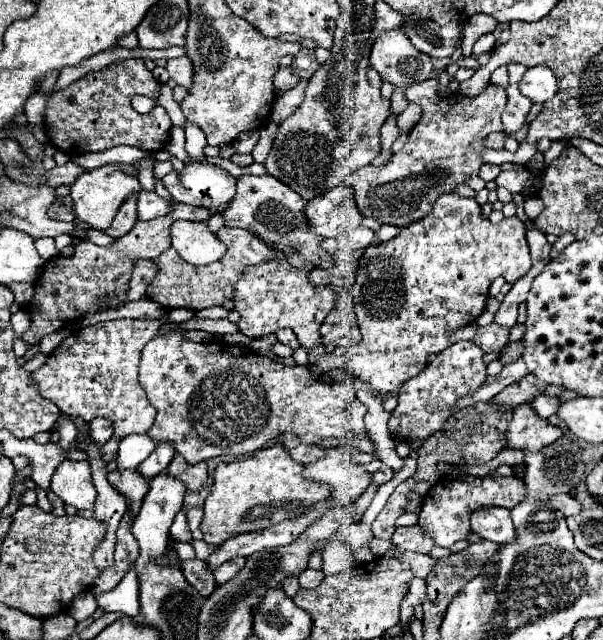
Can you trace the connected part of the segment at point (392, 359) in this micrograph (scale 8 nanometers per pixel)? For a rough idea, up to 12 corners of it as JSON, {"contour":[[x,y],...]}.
{"contour":[[474,198],[362,254],[362,342],[344,362],[380,394],[474,322],[494,278],[528,272],[526,226]]}

